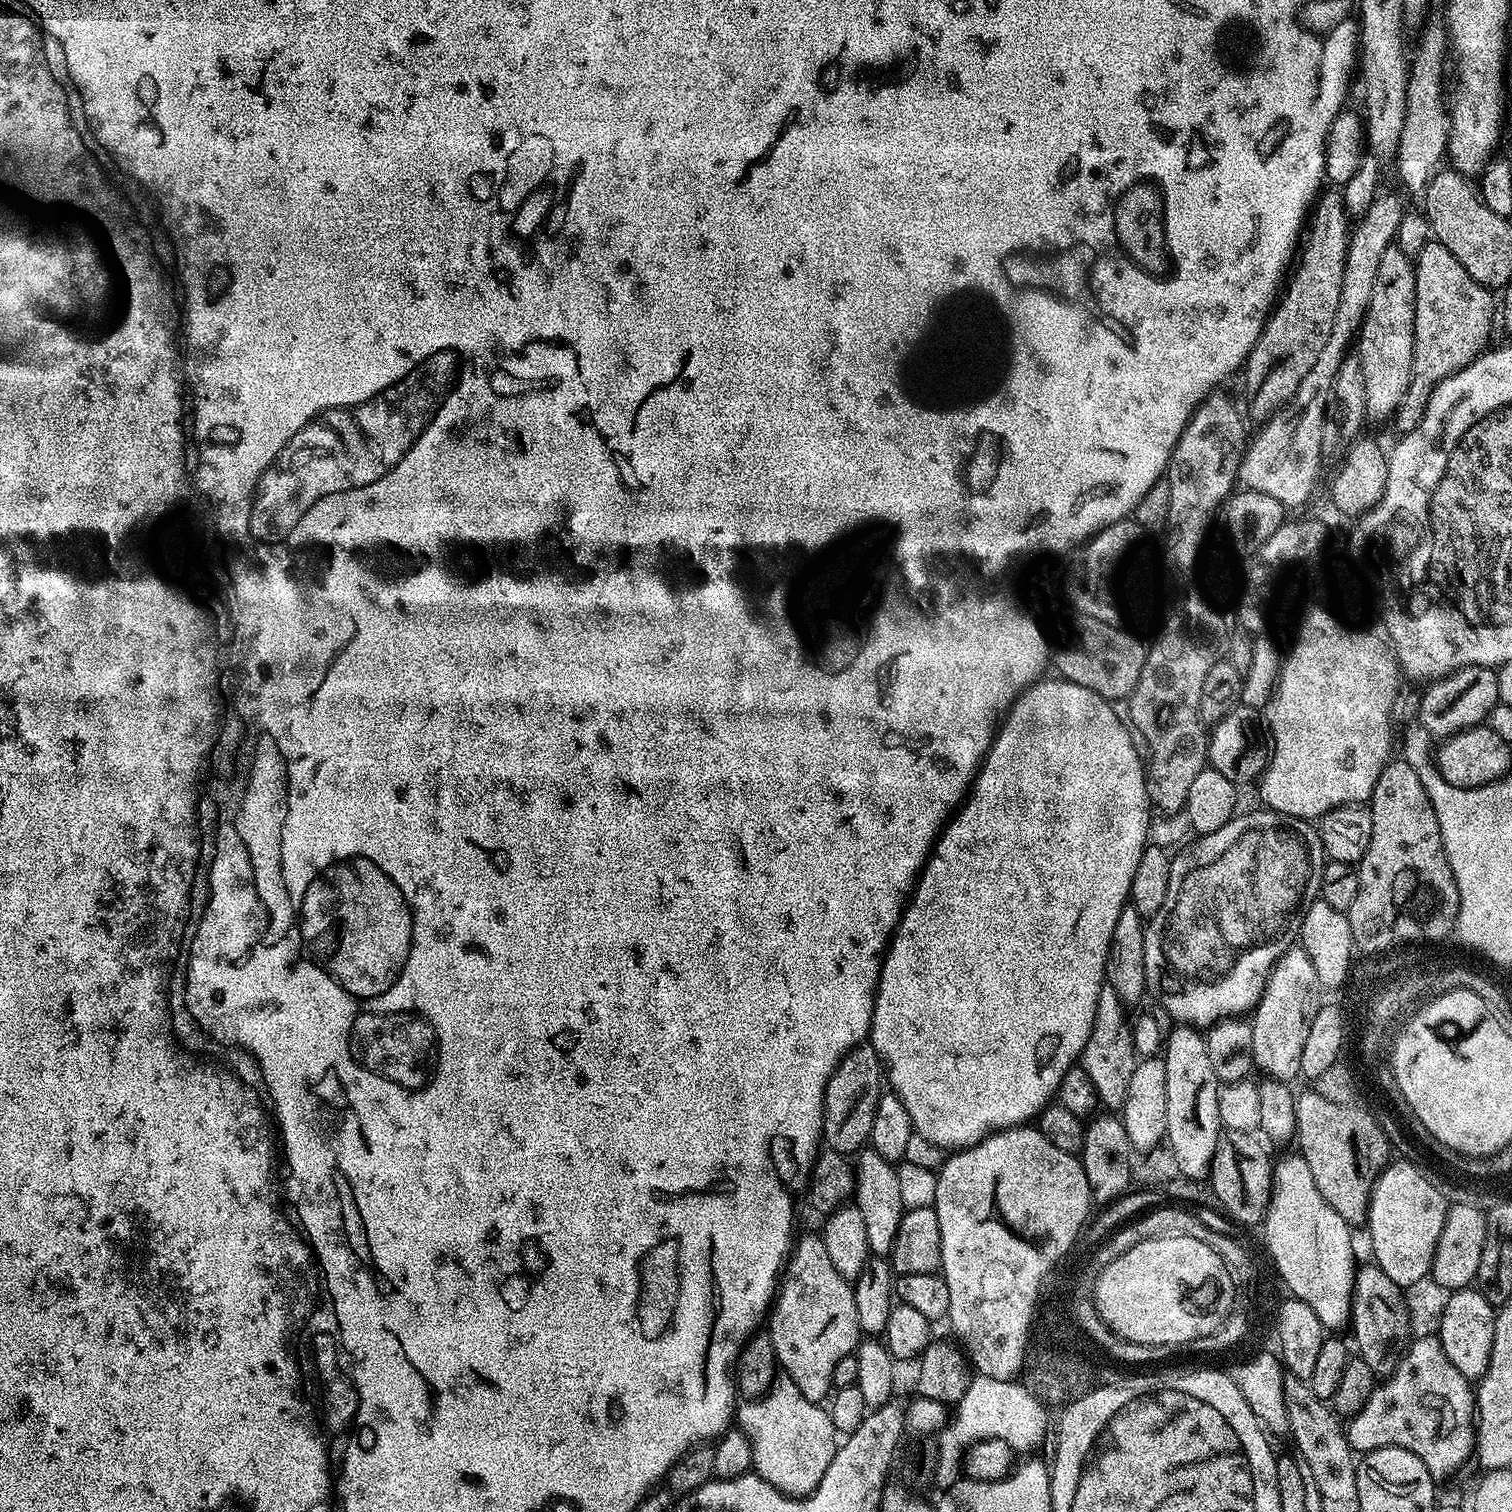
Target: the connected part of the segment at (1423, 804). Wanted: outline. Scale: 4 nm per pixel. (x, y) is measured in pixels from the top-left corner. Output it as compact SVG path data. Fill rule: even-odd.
M1392 758L1385 764L1382 774L1378 778L1378 782L1372 791L1370 807L1372 810L1372 841L1366 850L1366 854L1360 859L1358 865L1358 875L1360 878L1358 894L1354 898L1354 902L1348 907L1346 913L1348 921L1350 922L1350 930L1352 931L1353 945L1355 945L1359 951L1361 948L1360 952L1364 954L1367 954L1374 948L1381 948L1385 944L1392 944L1393 941L1408 940L1409 937L1437 936L1437 934L1432 934L1434 930L1436 930L1436 932L1440 930L1440 933L1447 932L1447 928L1452 922L1453 912L1456 911L1456 892L1453 891L1453 887L1456 883L1454 882L1454 874L1450 870L1448 859L1444 853L1444 843L1440 837L1440 827L1438 826L1438 818L1434 814L1434 806L1422 786L1418 774L1414 774L1414 770L1403 758Z

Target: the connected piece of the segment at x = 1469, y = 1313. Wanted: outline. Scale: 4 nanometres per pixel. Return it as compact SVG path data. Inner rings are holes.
M1469 1286L1453 1291L1445 1304L1438 1335L1446 1358L1458 1366L1458 1370L1469 1380L1479 1381L1486 1374L1494 1346L1497 1309L1475 1287Z

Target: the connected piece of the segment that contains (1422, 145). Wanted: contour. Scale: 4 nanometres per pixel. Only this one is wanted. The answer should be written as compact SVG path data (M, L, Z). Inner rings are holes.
M1443 35L1424 36L1420 40L1416 57L1411 57L1408 70L1406 118L1402 122L1402 138L1396 151L1394 168L1401 176L1403 187L1412 191L1416 198L1423 197L1426 186L1441 167L1440 159L1445 159L1448 148L1446 86L1442 84L1444 52L1446 56L1446 40Z

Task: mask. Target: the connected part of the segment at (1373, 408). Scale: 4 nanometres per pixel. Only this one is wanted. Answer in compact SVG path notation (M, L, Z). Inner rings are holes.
M1390 246L1378 261L1374 294L1358 333L1358 363L1363 376L1364 410L1369 417L1388 416L1413 383L1414 318L1416 317L1416 265L1403 247Z

